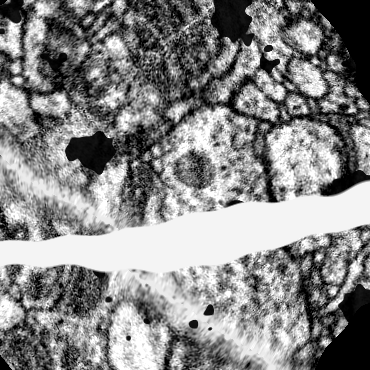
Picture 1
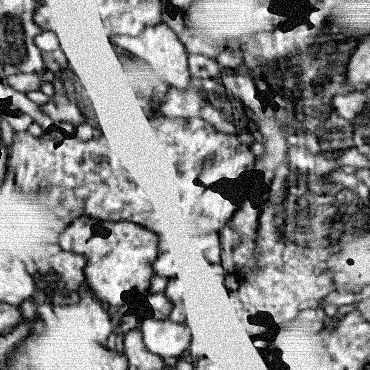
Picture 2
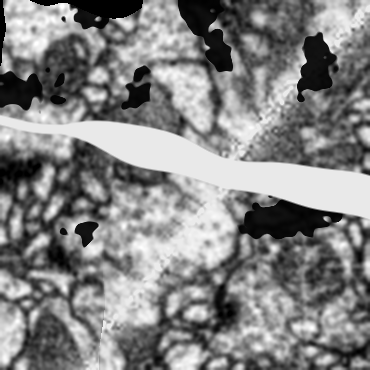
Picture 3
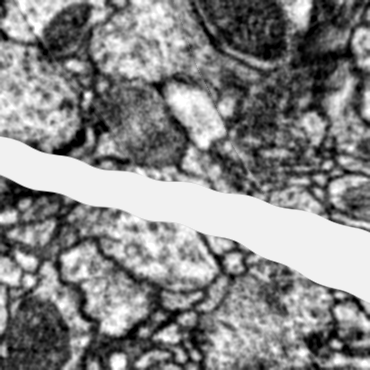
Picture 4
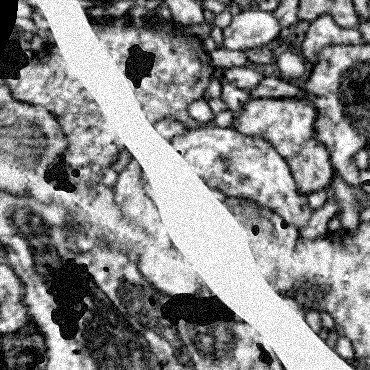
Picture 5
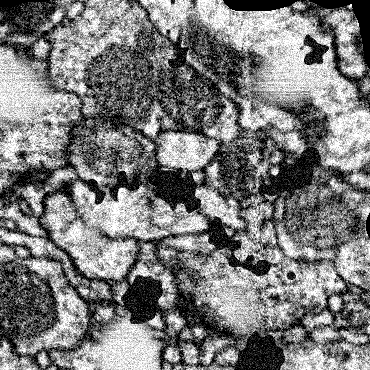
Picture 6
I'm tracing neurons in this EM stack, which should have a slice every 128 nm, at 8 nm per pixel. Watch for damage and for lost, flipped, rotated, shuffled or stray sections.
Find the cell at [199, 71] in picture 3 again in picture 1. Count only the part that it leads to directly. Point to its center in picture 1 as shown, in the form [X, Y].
[134, 358]

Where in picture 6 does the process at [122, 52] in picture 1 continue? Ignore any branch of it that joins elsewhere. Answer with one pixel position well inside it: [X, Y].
[203, 243]

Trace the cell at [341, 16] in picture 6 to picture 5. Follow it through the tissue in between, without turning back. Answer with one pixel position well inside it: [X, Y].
[10, 292]

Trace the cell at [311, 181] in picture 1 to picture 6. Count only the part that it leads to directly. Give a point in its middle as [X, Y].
[93, 256]

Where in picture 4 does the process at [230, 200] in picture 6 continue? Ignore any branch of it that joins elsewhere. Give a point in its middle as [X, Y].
[229, 181]

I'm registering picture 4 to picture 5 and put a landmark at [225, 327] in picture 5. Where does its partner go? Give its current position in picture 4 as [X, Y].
[158, 75]

